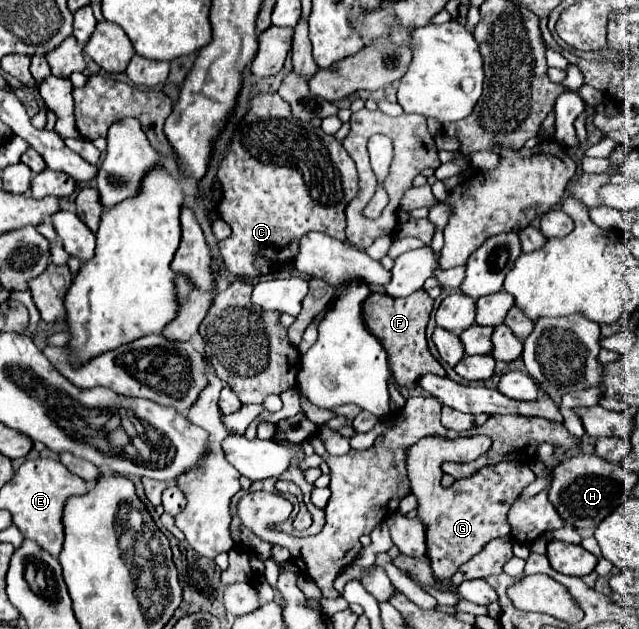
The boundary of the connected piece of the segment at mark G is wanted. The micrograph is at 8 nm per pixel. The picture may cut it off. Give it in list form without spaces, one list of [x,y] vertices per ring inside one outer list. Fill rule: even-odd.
[[[425,436],[415,446],[409,446],[405,454],[411,492],[419,500],[417,516],[427,526],[427,556],[431,558],[435,578],[441,582],[447,582],[457,568],[475,556],[487,542],[511,534],[511,526],[507,522],[509,506],[515,496],[519,496],[521,490],[535,480],[535,474],[525,464],[497,462],[477,470],[469,478],[455,480],[451,488],[443,488],[440,484],[443,474],[441,465],[453,458],[449,456],[449,446],[451,454],[459,456],[459,440],[463,438],[449,442],[449,438]]]

